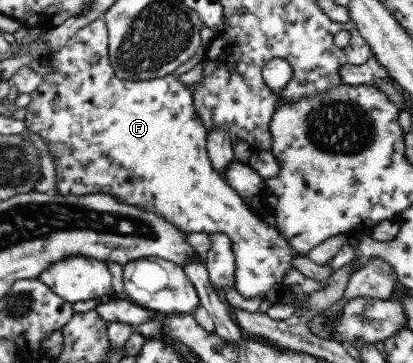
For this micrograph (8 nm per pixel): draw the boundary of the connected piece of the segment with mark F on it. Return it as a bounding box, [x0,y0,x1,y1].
[24,19,304,298]

